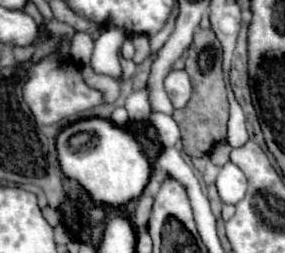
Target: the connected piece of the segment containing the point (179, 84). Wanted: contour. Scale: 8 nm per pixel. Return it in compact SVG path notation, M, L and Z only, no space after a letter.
M172 70L166 78L164 78L164 90L170 96L174 108L184 108L186 102L190 100L190 78L184 70Z

